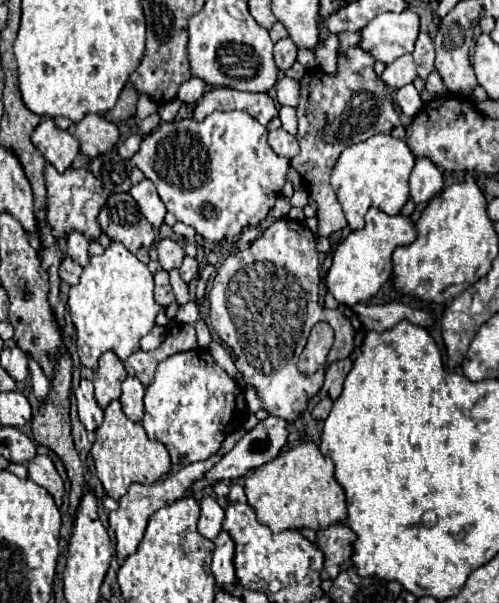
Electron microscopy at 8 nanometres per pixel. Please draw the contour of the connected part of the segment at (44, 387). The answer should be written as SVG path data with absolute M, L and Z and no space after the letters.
M29 356L29 370L31 370L31 380L33 380L33 392L37 396L39 402L45 402L49 396L49 380L45 378L43 370L39 368L39 364Z

